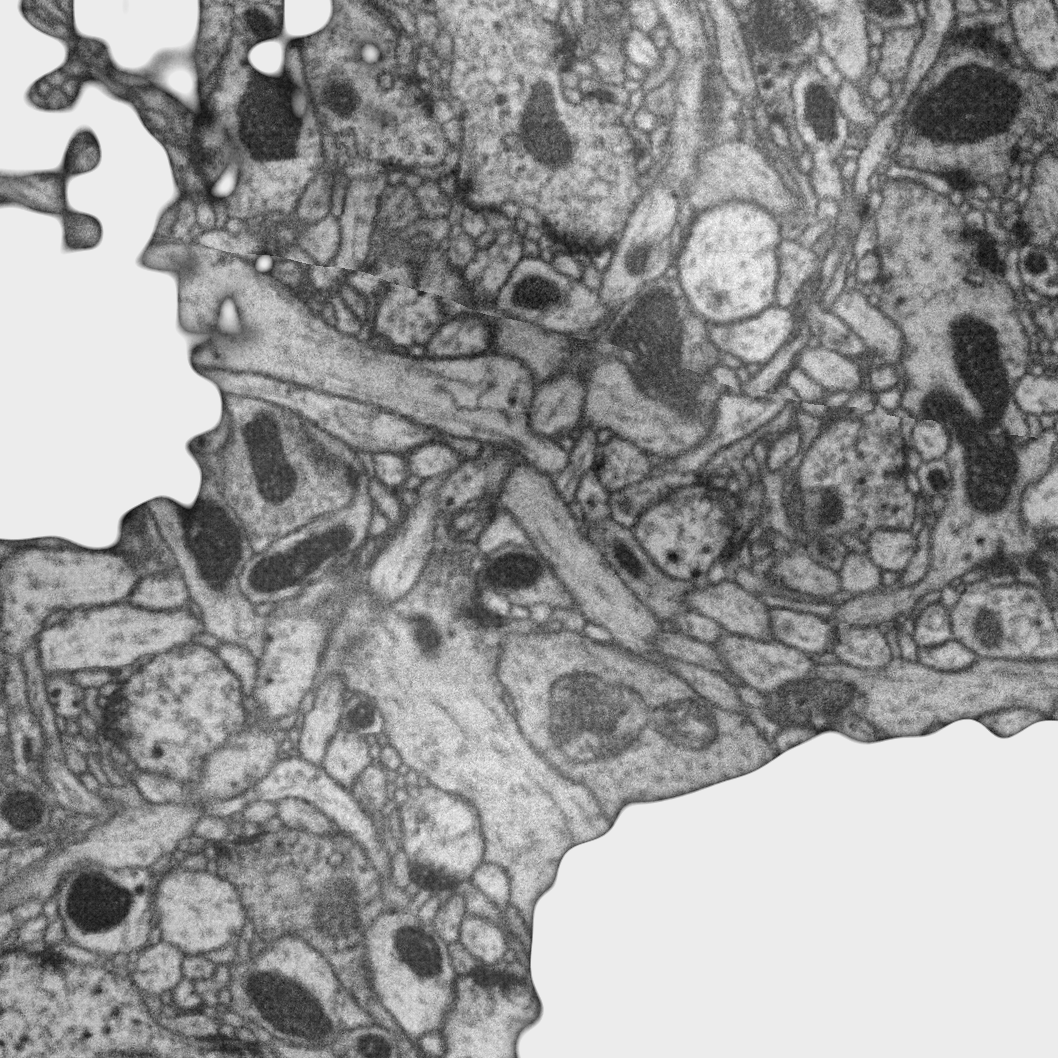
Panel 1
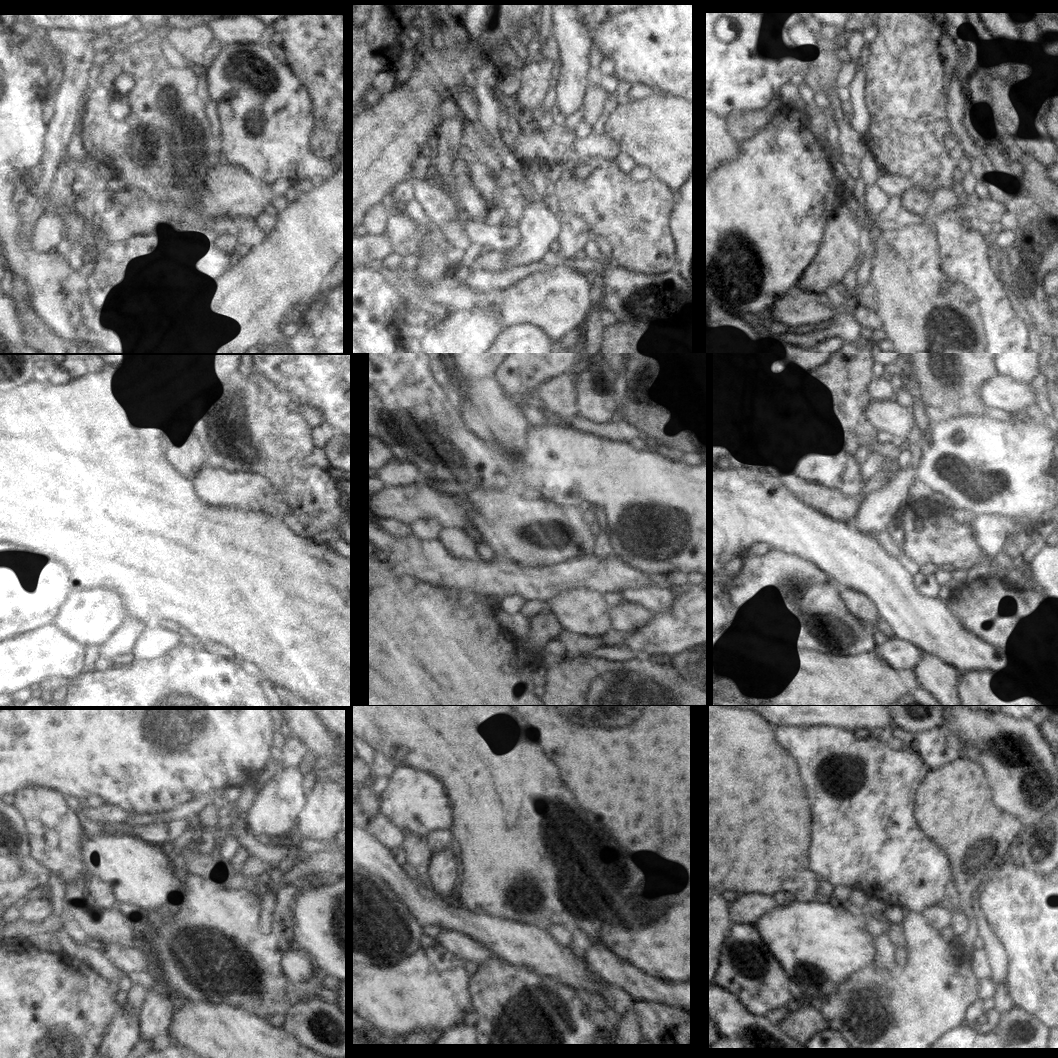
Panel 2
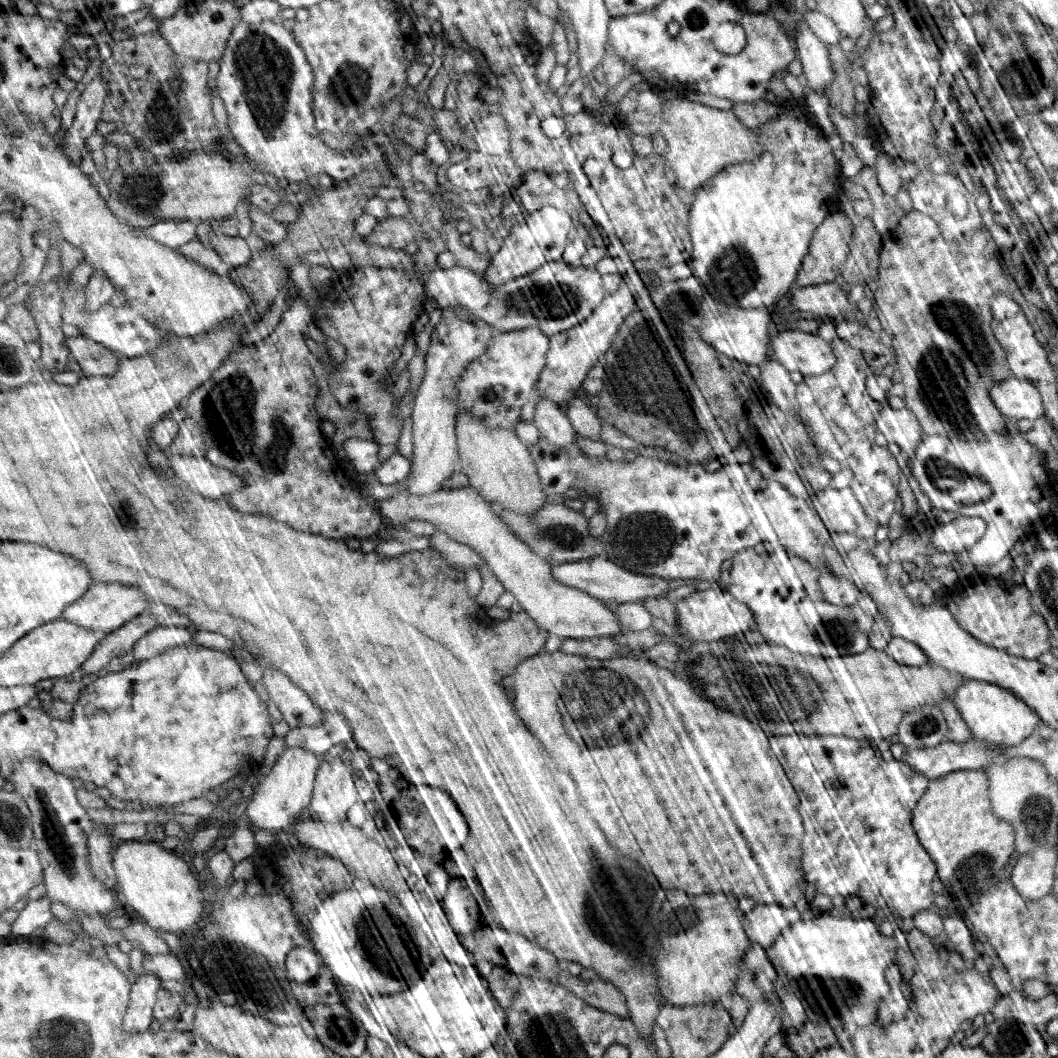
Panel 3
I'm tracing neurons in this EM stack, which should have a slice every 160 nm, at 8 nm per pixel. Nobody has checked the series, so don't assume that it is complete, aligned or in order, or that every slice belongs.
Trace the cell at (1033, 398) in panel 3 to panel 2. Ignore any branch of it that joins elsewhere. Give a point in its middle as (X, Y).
(1001, 392)

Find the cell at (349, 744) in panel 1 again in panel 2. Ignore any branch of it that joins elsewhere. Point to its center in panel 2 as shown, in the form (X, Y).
(322, 819)

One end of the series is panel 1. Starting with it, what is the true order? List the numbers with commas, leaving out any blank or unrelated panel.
1, 3, 2

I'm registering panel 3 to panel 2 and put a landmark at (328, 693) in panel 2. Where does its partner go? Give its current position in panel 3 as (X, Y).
(331, 691)

